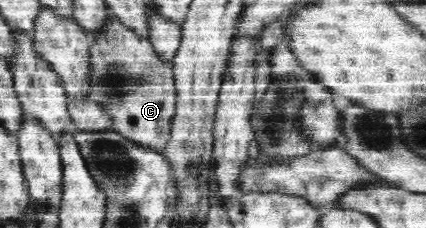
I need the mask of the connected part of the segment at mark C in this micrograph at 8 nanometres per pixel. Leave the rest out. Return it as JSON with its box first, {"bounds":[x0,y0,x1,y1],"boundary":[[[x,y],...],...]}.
{"bounds":[90,18,176,152],"boundary":[[[112,18],[106,30],[96,36],[92,44],[93,92],[90,101],[98,102],[114,118],[114,130],[140,147],[161,152],[171,135],[172,118],[176,110],[176,88],[171,62],[160,60],[153,44],[140,40],[132,31]]]}

